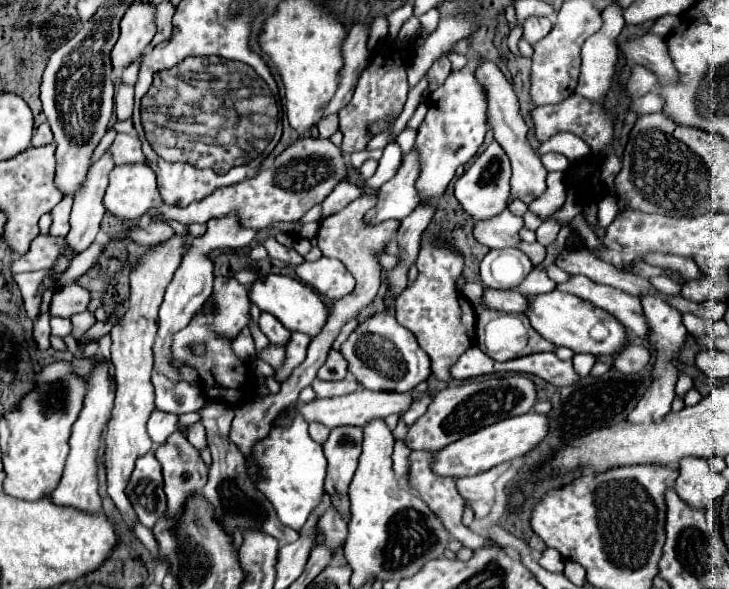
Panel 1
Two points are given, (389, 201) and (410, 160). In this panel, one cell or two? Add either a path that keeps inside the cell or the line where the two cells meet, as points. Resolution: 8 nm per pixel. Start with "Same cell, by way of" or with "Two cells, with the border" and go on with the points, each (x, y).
Same cell, by way of (401, 182)

